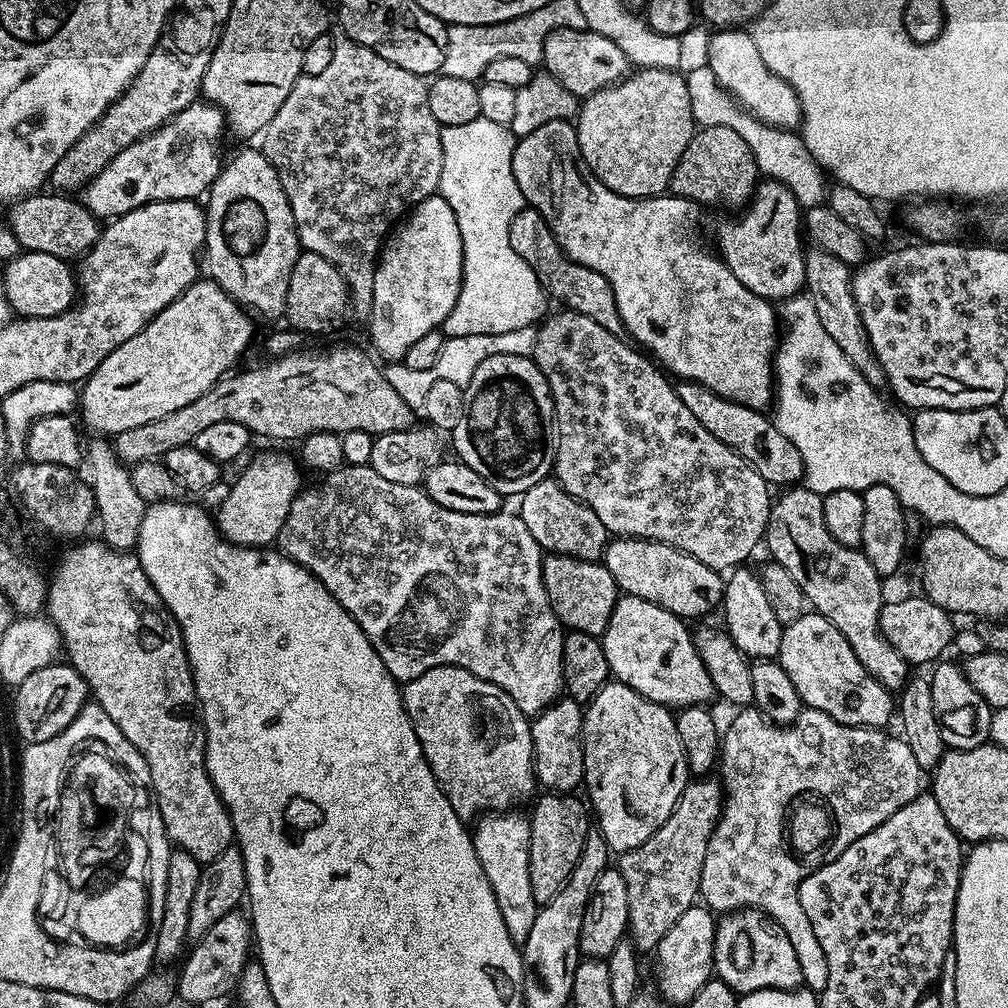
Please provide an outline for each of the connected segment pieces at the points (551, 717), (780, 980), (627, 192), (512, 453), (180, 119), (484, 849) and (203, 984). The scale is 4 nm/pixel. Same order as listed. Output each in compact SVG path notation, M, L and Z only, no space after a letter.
M561 698L548 705L531 721L532 759L536 779L541 789L552 794L572 794L584 782L584 713L576 701Z
M741 908L721 915L716 925L714 958L715 975L737 994L757 992L763 988L799 988L804 984L802 966L786 934L765 912L758 908Z
M641 67L639 70L633 71L633 76L625 75L619 82L613 83L611 86L600 86L593 96L583 98L579 105L578 115L575 117L574 137L577 140L579 155L584 159L584 167L593 171L594 176L602 178L605 185L611 192L617 192L619 196L629 196L635 200L643 200L645 198L653 198L652 196L660 196L668 192L668 183L671 175L674 174L675 167L678 166L679 159L682 158L683 151L686 150L687 144L690 142L693 133L696 132L698 125L691 112L690 94L687 92L687 82L685 77L679 71L670 68L654 68Z
M515 351L495 352L492 356L487 356L485 360L474 370L474 374L470 378L467 388L463 389L464 399L464 417L458 422L458 426L451 429L452 444L456 447L459 463L464 464L470 470L474 470L474 474L478 474L491 486L501 497L519 498L523 496L526 490L530 490L530 486L538 486L538 482L549 479L553 475L556 466L556 450L554 444L554 409L552 407L552 391L546 382L546 378L542 374L542 370L537 366L535 359L524 356L515 356Z
M203 103L189 104L176 113L174 122L149 132L119 152L87 185L88 193L82 196L84 207L97 218L124 218L143 204L196 200L203 192L205 195L222 171L218 138L226 120L217 105Z
M505 810L499 814L481 815L475 821L472 841L478 854L478 862L482 862L482 870L486 870L490 890L494 890L502 922L506 922L506 930L512 941L517 946L523 946L534 926L538 905L534 898L534 890L530 890L529 817L519 816L516 812L519 811Z
M237 910L218 918L201 940L195 941L187 953L188 961L178 976L178 996L188 1004L208 1004L235 989L245 964L249 963L248 948L253 947L254 933L249 917Z

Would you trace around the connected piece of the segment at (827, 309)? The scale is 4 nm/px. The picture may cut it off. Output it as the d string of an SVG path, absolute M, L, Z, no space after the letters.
M816 250L816 253L804 257L804 278L806 281L807 295L813 305L819 305L815 312L815 319L826 328L826 333L838 342L846 357L859 370L864 379L873 386L880 386L885 383L884 371L878 362L878 358L872 352L872 347L866 334L866 326L862 322L860 308L852 293L852 276L849 265L844 264L834 254L823 250Z

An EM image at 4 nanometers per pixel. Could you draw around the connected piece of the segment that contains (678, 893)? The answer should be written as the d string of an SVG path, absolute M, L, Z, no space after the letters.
M693 779L662 827L646 838L642 846L619 857L618 867L622 878L626 878L626 898L630 898L628 932L637 953L655 953L670 926L697 903L702 862L706 862L708 843L724 810L725 799L719 779Z

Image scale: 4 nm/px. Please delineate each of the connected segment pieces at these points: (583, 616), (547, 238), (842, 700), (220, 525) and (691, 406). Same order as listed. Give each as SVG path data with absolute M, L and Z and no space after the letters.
M544 556L544 585L550 606L565 629L603 637L610 614L618 599L618 589L610 570L594 560L579 560L573 556Z
M525 206L510 223L508 237L514 254L518 254L539 276L544 291L553 301L561 300L565 309L582 314L586 318L594 318L598 326L610 330L614 335L625 335L624 324L614 302L614 294L610 282L602 274L590 270L586 266L576 264L564 255L564 250L556 244L554 234L548 228L539 212L531 206Z
M815 610L807 611L785 627L778 663L784 667L786 674L790 674L790 682L794 682L794 690L798 690L800 703L805 709L813 708L824 712L830 718L855 728L884 730L889 727L887 724L894 720L893 693L868 673L866 666L862 666L862 662L858 660L858 654L854 654L850 642L846 642L844 635Z
M260 452L240 472L236 481L231 481L226 498L215 509L214 523L216 529L224 539L231 544L237 544L243 548L267 549L275 545L280 538L282 522L286 522L286 514L290 514L290 506L294 498L302 491L300 484L300 468L297 457L287 456L284 452Z
M679 381L675 389L683 405L690 410L694 418L698 419L710 434L724 445L730 446L742 459L758 470L758 474L762 474L769 486L796 486L804 480L804 463L798 454L798 446L794 446L794 442L790 442L790 438L786 438L778 430L775 421L769 417L767 419L763 411L734 403L728 397L723 397L700 383Z

